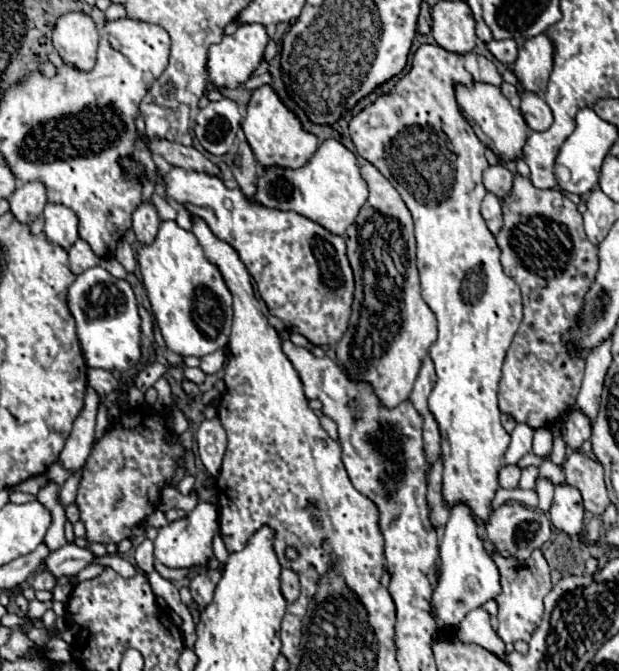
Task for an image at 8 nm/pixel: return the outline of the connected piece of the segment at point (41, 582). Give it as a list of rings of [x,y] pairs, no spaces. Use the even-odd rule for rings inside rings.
[[[43,570],[43,572],[35,574],[35,578],[33,578],[35,590],[53,590],[55,586],[57,586],[57,576],[49,574],[49,570]]]

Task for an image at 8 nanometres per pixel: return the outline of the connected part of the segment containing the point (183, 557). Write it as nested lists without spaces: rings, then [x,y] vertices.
[[[199,502],[185,518],[159,528],[159,534],[155,538],[155,558],[167,568],[205,566],[213,558],[213,538],[219,534],[217,518],[219,512],[215,502]]]

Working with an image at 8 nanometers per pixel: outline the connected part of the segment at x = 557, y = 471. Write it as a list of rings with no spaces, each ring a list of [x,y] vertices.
[[[545,460],[545,462],[541,464],[541,468],[539,468],[539,476],[541,476],[541,478],[545,478],[545,480],[551,480],[551,484],[553,484],[553,486],[559,486],[559,484],[563,484],[563,482],[565,482],[563,468],[561,468],[561,466],[557,466],[557,464],[553,464],[551,460]]]

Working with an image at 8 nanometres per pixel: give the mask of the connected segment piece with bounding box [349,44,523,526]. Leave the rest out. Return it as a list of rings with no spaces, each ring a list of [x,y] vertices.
[[[431,44],[419,46],[413,56],[411,70],[389,94],[377,98],[377,102],[355,116],[349,124],[349,132],[357,152],[395,186],[413,216],[423,300],[433,310],[439,332],[437,342],[429,350],[437,370],[437,384],[429,396],[429,410],[441,430],[443,502],[449,508],[457,502],[469,502],[469,506],[473,506],[473,514],[477,514],[477,522],[485,526],[485,518],[493,512],[491,502],[495,492],[501,488],[499,470],[509,446],[509,434],[501,426],[497,386],[505,354],[523,318],[523,302],[517,282],[513,282],[513,278],[509,278],[501,268],[499,246],[479,212],[487,194],[481,176],[489,164],[485,158],[485,146],[459,112],[455,100],[457,84],[473,86],[473,76],[463,64],[465,58],[461,54],[453,54]]]

